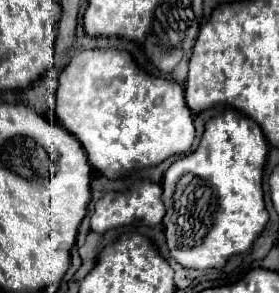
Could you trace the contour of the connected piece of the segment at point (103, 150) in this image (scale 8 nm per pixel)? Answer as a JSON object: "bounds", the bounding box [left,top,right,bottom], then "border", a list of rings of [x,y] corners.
{"bounds":[55,48,195,178],"border":[[[117,48],[83,50],[69,60],[59,74],[55,112],[59,122],[83,144],[89,162],[109,178],[117,178],[135,168],[157,166],[169,156],[187,152],[195,140],[193,114],[185,104],[183,88],[173,80],[151,76],[135,64],[127,50]]]}

